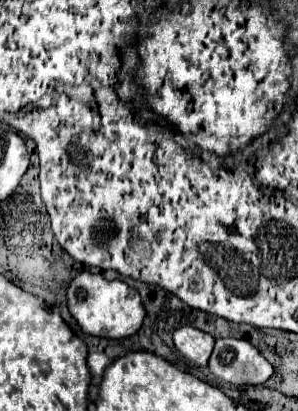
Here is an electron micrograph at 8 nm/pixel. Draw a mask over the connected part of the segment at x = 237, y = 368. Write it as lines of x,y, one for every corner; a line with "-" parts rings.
232,337
216,339
208,367
218,379
232,385
262,385
274,373
272,365
256,347

